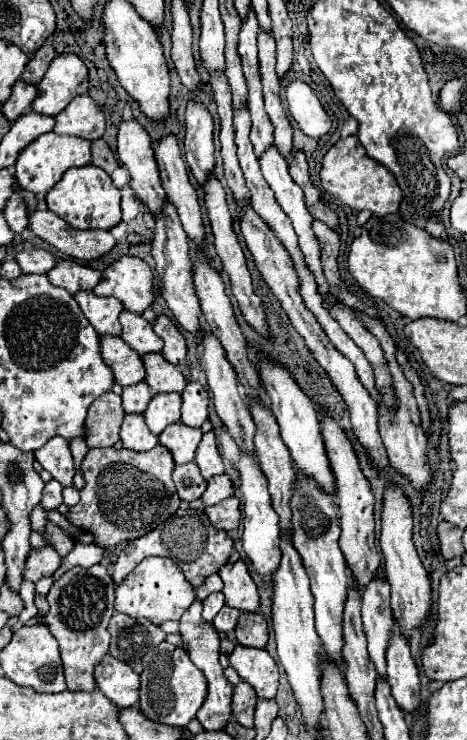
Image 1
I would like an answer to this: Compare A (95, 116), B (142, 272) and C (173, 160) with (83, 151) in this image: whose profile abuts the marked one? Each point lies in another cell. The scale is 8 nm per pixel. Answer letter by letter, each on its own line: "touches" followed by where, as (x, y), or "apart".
A: touches (71, 135)
B: apart
C: apart

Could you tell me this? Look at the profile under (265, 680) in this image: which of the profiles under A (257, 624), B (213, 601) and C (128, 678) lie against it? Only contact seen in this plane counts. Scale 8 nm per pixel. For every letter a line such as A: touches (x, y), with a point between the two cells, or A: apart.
A: touches (251, 646)
B: apart
C: apart

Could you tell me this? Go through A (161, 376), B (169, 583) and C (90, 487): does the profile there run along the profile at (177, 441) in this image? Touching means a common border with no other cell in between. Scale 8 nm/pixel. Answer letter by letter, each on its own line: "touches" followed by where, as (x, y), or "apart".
A: apart
B: apart
C: touches (168, 450)

